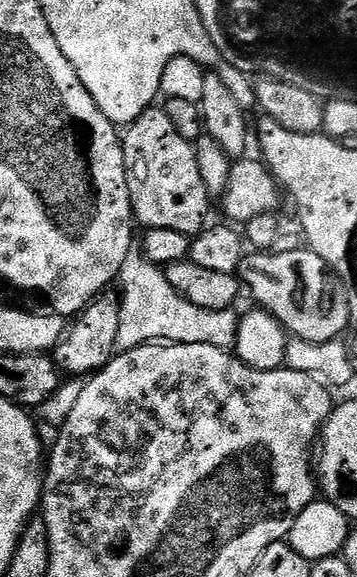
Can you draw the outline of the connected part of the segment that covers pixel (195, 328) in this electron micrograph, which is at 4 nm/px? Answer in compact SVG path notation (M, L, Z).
M132 250L124 258L120 277L120 334L116 334L116 349L127 352L142 344L165 342L168 344L207 344L227 350L238 342L239 313L234 308L228 310L204 310L192 306L172 286L168 286L165 271L150 261L145 251Z

